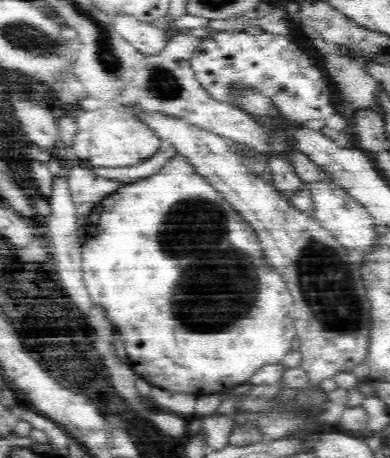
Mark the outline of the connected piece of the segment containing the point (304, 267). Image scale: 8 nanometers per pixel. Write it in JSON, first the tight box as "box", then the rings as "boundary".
{"box":[124,99,372,381],"boundary":[[[132,99],[130,101],[130,107],[124,107],[124,109],[130,109],[132,113],[136,114],[142,122],[144,122],[151,130],[161,139],[167,147],[170,147],[176,153],[180,154],[182,157],[186,158],[186,161],[192,165],[194,171],[201,175],[214,189],[221,194],[221,196],[228,202],[235,211],[240,212],[249,224],[254,228],[254,231],[257,232],[257,239],[260,240],[264,255],[269,260],[269,263],[272,264],[280,275],[285,279],[285,282],[289,286],[289,289],[295,299],[295,317],[297,322],[297,337],[300,339],[300,346],[298,354],[301,357],[301,369],[304,369],[310,376],[310,380],[318,381],[325,380],[327,378],[333,378],[336,373],[346,371],[352,372],[354,367],[357,367],[359,364],[362,364],[366,357],[368,356],[369,351],[369,337],[372,329],[371,322],[371,303],[366,295],[366,290],[362,286],[362,275],[360,275],[360,269],[358,269],[358,262],[352,263],[346,254],[346,248],[342,245],[337,237],[333,237],[330,232],[322,227],[311,215],[311,213],[304,212],[297,207],[294,207],[292,203],[289,202],[286,197],[284,197],[280,192],[277,191],[277,188],[270,182],[270,180],[265,179],[264,175],[258,175],[256,171],[252,170],[252,167],[249,167],[249,164],[245,162],[244,156],[236,152],[230,143],[230,139],[222,135],[218,135],[213,131],[208,131],[204,127],[200,127],[196,123],[190,123],[185,116],[182,115],[172,115],[169,111],[156,111],[155,109],[149,109],[149,107],[141,107],[141,102],[137,99]]]}

